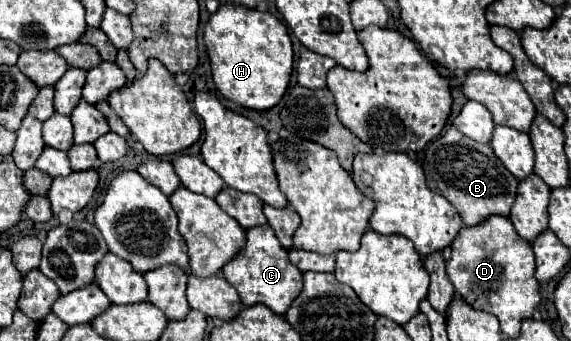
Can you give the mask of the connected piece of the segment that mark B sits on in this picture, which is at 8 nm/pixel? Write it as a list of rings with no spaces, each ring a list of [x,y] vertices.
[[[454,126],[446,128],[436,140],[426,146],[422,168],[428,188],[448,198],[460,212],[460,218],[466,226],[476,226],[490,214],[510,214],[518,180],[504,168],[504,164],[494,156],[488,144],[470,140]]]

